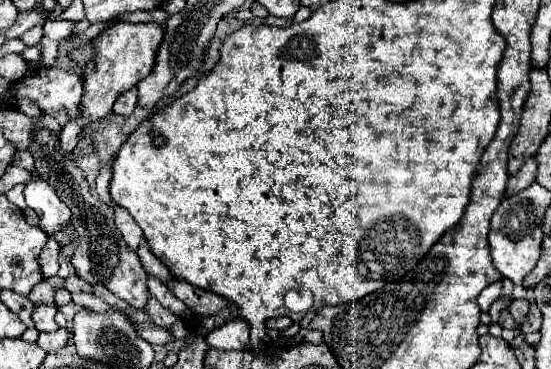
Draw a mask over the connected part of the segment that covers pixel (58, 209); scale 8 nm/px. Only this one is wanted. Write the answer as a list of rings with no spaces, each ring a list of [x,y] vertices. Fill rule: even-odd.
[[[33,178],[33,180],[25,182],[25,204],[37,212],[37,216],[39,216],[39,228],[45,230],[47,234],[51,234],[51,232],[55,232],[59,228],[63,228],[67,234],[73,234],[73,228],[69,226],[69,222],[71,222],[71,210],[59,200],[59,196],[55,194],[55,188],[51,184],[47,184],[45,180]]]

